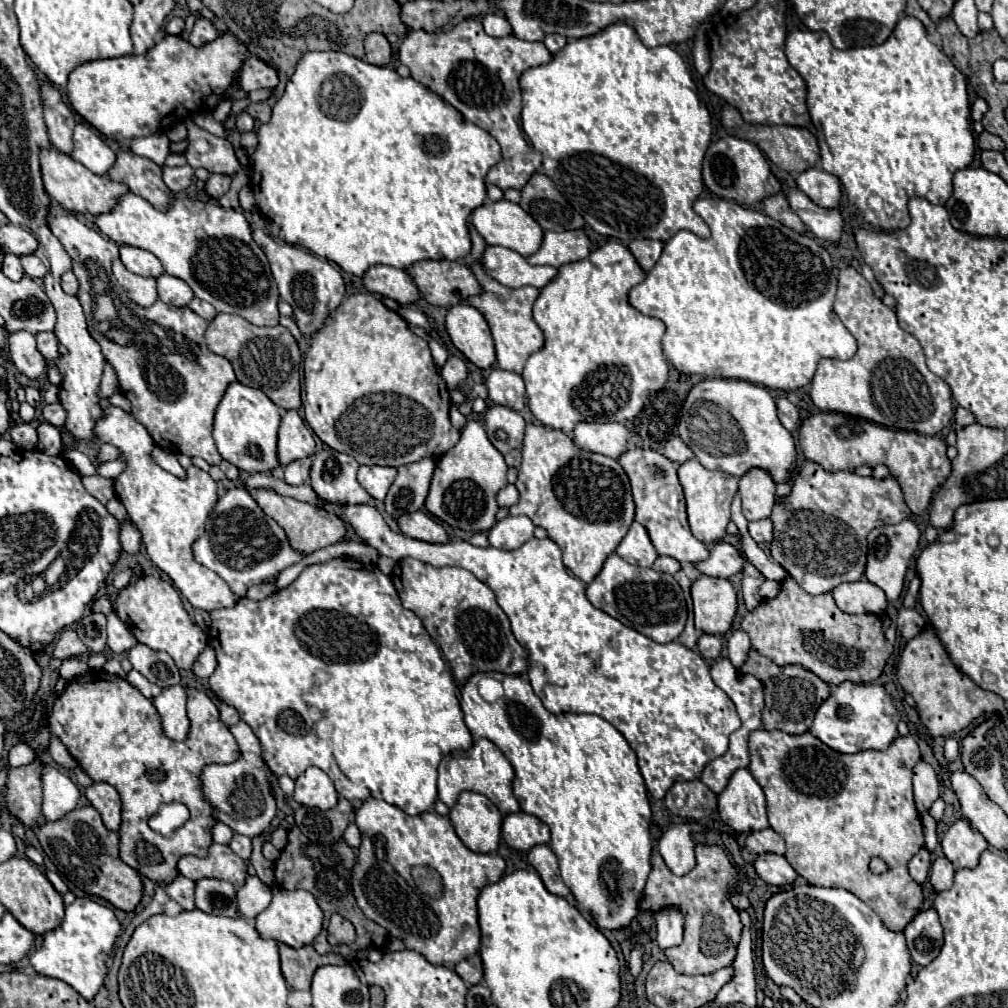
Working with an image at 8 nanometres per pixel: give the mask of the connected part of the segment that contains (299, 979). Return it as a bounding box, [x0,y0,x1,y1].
[279,943,347,991]

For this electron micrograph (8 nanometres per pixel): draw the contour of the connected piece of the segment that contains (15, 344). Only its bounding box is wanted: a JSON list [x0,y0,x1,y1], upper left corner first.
[7,331,47,379]

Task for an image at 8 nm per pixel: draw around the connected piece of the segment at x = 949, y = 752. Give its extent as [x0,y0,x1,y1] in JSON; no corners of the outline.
[943,737,960,764]

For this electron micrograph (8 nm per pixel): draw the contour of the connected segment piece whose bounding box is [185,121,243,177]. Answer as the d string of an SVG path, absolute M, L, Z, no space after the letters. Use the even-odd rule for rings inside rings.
M187 121L189 147L185 151L187 163L197 169L203 167L209 173L221 173L233 177L243 169L243 163L237 159L231 143L227 139L219 139L203 129L199 129L193 121ZM205 141L205 145L201 145Z

